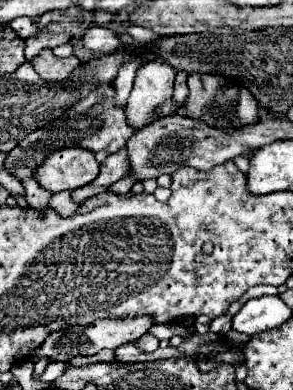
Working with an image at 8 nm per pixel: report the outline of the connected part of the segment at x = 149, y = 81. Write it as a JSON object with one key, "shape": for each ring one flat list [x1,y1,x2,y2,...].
{"shape":[[150,60,140,66,126,104,126,116,132,126,142,128,148,122,154,122,156,108,172,98,174,78,176,70,164,60]]}

